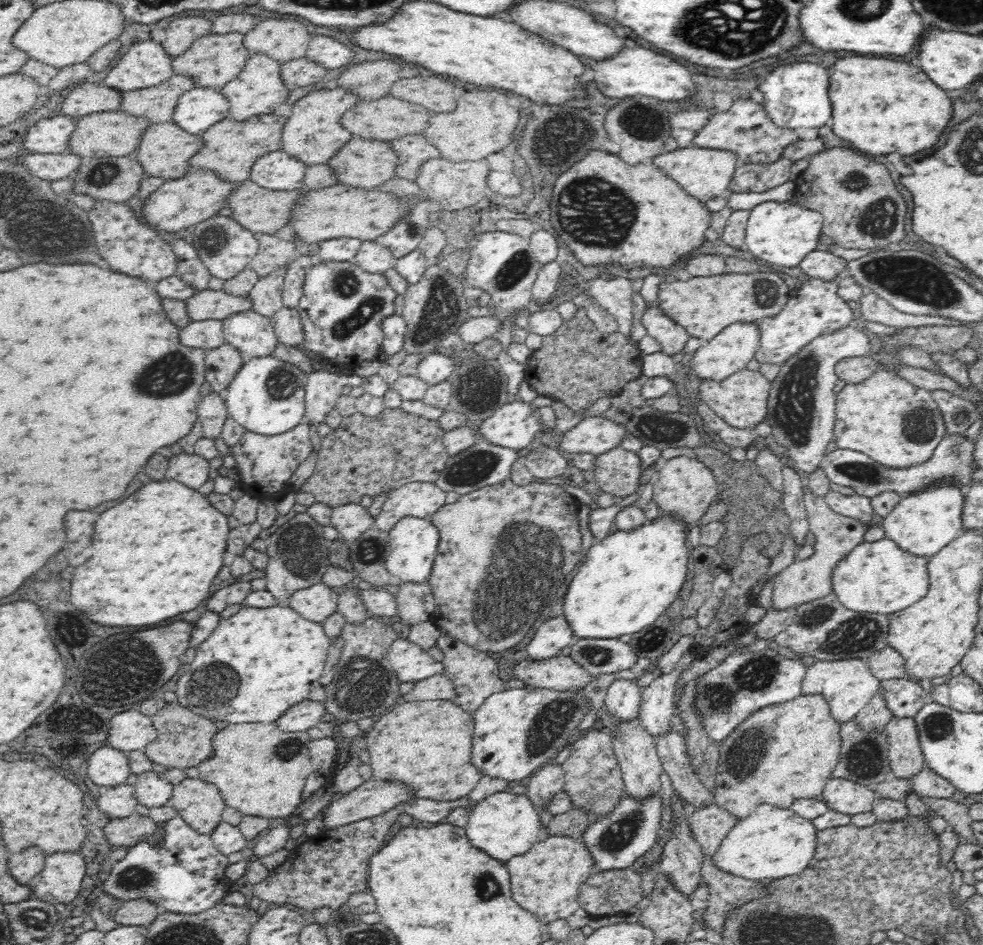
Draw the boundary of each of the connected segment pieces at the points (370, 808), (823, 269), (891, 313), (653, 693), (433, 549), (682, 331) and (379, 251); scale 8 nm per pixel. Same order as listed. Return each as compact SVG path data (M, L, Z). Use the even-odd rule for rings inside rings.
M365 780L358 788L342 794L322 810L321 830L335 829L384 814L400 802L412 799L414 795L400 781Z
M816 249L807 255L807 258L802 260L799 267L808 278L833 281L850 264L844 258L840 258L840 256L836 256L830 251Z
M874 292L864 295L860 300L860 307L857 310L865 320L880 322L886 326L895 328L906 328L906 326L925 326L925 325L959 325L958 320L942 318L942 316L918 316L906 314L896 310L886 299L878 296Z
M692 648L675 663L672 671L655 678L641 690L639 719L645 732L654 740L672 733L675 685L678 675L695 659Z
M404 518L388 533L388 554L385 567L391 575L397 576L403 583L422 584L430 578L434 560L438 554L440 533L429 519Z
M648 307L645 310L642 324L646 327L647 334L660 343L664 353L675 359L684 353L683 348L691 336L682 325L664 315L658 307Z
M364 241L352 261L365 272L386 275L388 270L395 268L397 258L384 245L375 241Z

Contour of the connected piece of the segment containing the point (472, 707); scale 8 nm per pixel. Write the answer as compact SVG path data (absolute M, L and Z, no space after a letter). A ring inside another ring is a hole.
M442 634L438 638L438 648L444 654L442 664L444 665L443 674L452 681L454 685L455 696L452 702L458 707L464 708L466 713L474 714L478 707L490 696L502 692L505 688L505 683L500 678L498 670L498 661L496 656L485 653L484 651L476 650L473 646L466 644L464 641L455 639L454 637Z

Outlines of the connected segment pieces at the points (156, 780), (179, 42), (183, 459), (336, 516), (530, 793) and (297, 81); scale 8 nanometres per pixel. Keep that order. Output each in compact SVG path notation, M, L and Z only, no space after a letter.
M156 771L143 772L137 775L135 797L139 804L148 808L158 808L168 805L172 798L173 785L164 773Z
M192 16L192 18L178 18L168 24L166 30L166 40L162 39L164 51L170 54L170 57L176 58L190 49L192 42L198 38L212 33L213 22L201 16Z
M185 454L168 459L166 478L198 491L209 480L209 462L196 454Z
M348 503L333 508L331 525L345 541L356 540L368 529L374 528L375 520L360 504Z
M548 764L528 778L527 796L533 805L539 809L544 806L554 794L563 790L565 785L565 772L560 764Z
M304 56L281 64L284 82L292 88L327 82L334 74L325 66Z

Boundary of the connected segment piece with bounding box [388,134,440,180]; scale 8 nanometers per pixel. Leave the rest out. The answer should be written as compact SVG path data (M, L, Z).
M414 134L414 136L406 135L388 143L397 152L400 166L402 164L406 166L406 168L398 166L397 172L400 172L400 174L397 174L397 176L408 176L410 180L412 180L412 176L417 176L420 166L426 160L432 160L432 158L440 156L440 152L426 138L422 138L418 134Z

